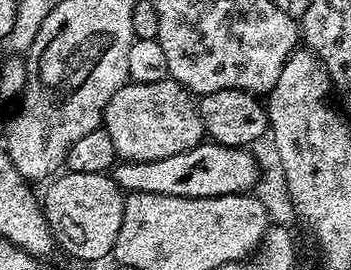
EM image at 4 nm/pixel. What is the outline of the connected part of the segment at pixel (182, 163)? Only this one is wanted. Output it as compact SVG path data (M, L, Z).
M203 142L186 152L174 153L156 161L121 161L113 167L112 177L125 193L154 192L156 195L188 199L249 193L256 182L256 162L244 148Z

